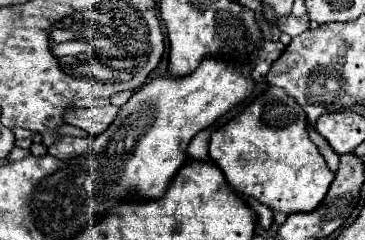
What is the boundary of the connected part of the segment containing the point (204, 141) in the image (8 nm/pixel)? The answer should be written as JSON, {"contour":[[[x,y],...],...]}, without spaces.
{"contour":[[[216,125],[212,129],[204,129],[200,131],[188,145],[188,157],[198,159],[198,161],[208,161],[208,141],[210,141],[210,133],[216,129]]]}

